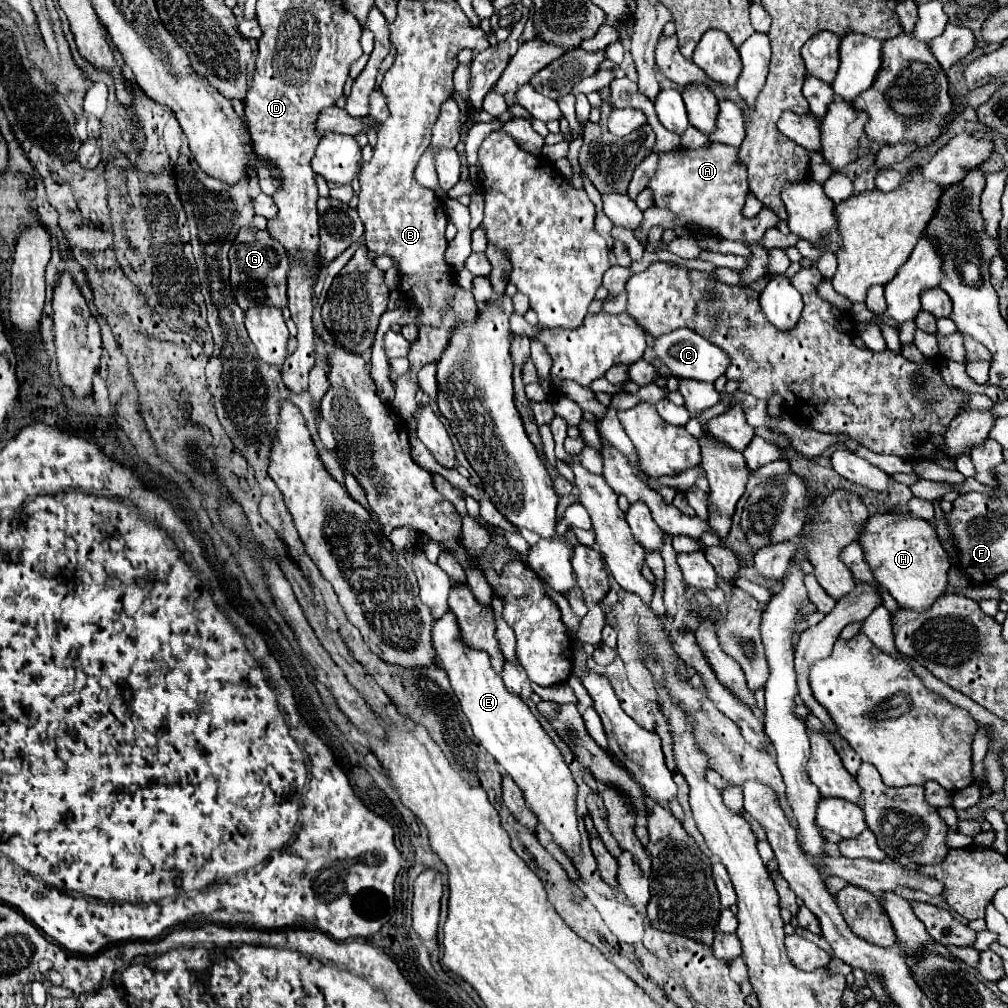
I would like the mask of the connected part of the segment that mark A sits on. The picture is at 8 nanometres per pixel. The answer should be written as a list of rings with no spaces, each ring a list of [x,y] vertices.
[[[711,143],[711,145],[695,149],[695,151],[693,149],[669,151],[667,155],[659,155],[657,171],[651,177],[647,187],[653,191],[653,199],[655,199],[657,207],[665,207],[665,209],[669,209],[675,215],[685,217],[691,223],[691,227],[699,227],[699,231],[703,231],[703,233],[709,231],[709,235],[717,237],[717,239],[731,239],[731,241],[743,243],[751,251],[751,257],[747,257],[747,267],[739,271],[739,275],[741,275],[739,287],[749,287],[751,283],[755,283],[755,281],[759,281],[761,277],[767,275],[769,251],[763,247],[761,239],[763,239],[763,233],[769,227],[775,227],[779,223],[779,217],[775,213],[767,211],[767,209],[761,211],[753,219],[747,219],[747,217],[741,215],[741,209],[745,205],[745,197],[747,197],[747,187],[749,185],[747,185],[747,167],[737,161],[737,151],[739,149],[729,147],[729,145],[721,145],[721,143]]]

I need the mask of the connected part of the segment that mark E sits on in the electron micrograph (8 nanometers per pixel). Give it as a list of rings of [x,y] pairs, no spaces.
[[[453,613],[435,621],[433,647],[443,667],[447,669],[451,687],[461,701],[463,713],[467,715],[475,737],[513,777],[539,823],[551,833],[555,845],[565,853],[571,865],[575,865],[573,855],[581,851],[581,833],[577,829],[575,805],[577,783],[573,781],[569,767],[563,763],[559,749],[553,745],[551,737],[543,731],[541,723],[521,701],[521,697],[511,695],[505,689],[501,677],[491,669],[489,655],[485,651],[471,651],[463,645]]]

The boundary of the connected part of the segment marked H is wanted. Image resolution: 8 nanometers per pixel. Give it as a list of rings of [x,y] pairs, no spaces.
[[[899,513],[873,515],[867,519],[859,543],[867,553],[875,581],[891,593],[899,607],[923,613],[945,593],[947,569],[951,565],[931,523]]]

